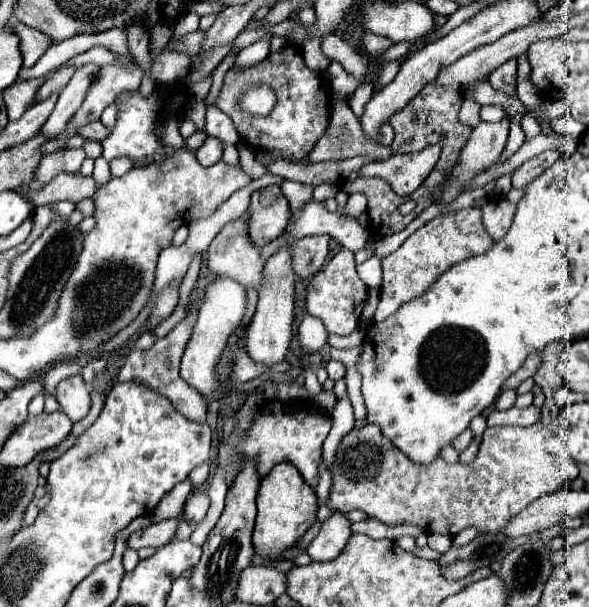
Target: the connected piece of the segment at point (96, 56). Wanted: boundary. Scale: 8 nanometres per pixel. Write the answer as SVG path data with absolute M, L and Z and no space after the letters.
M93 46L91 50L87 50L87 52L71 58L71 60L73 60L73 66L81 66L81 64L87 64L87 62L95 62L95 64L99 64L99 66L105 66L105 64L111 64L111 60L113 60L115 56L117 56L117 54L109 52L109 50L103 48L103 46Z

